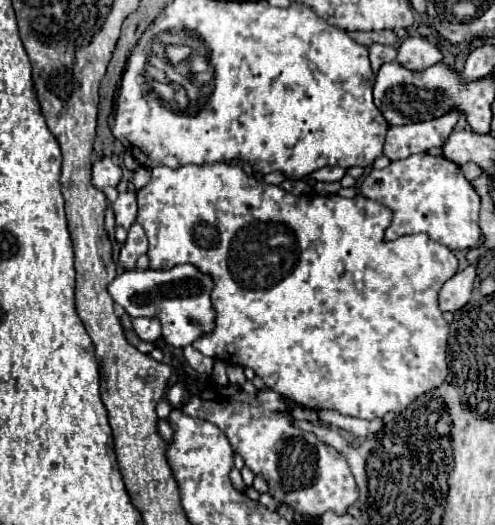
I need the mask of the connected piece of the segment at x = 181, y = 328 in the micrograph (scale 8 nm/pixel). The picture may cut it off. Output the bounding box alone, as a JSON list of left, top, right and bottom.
[107,265,215,347]

